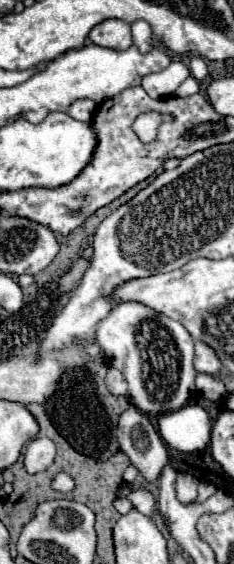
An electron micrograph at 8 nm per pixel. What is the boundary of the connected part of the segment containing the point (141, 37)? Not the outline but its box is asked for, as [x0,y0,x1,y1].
[130,20,152,52]

